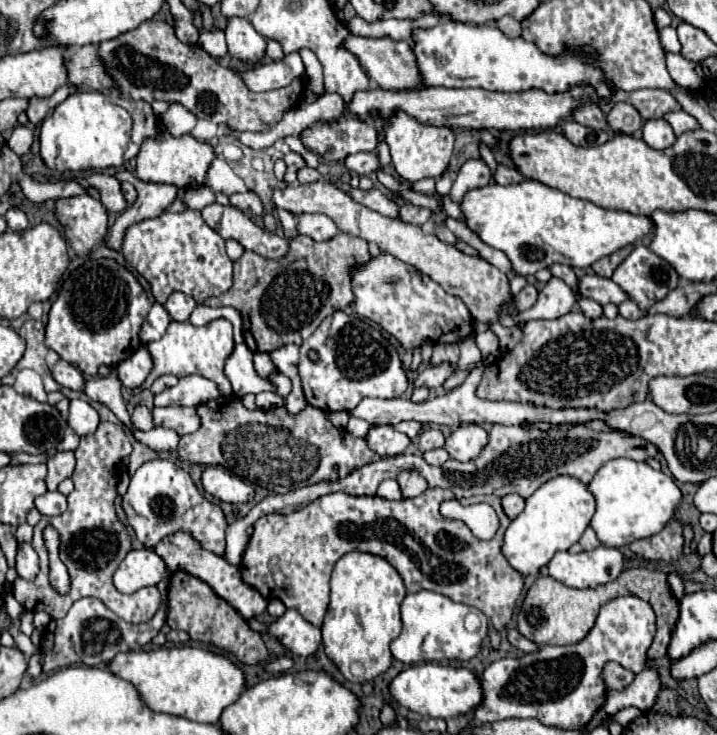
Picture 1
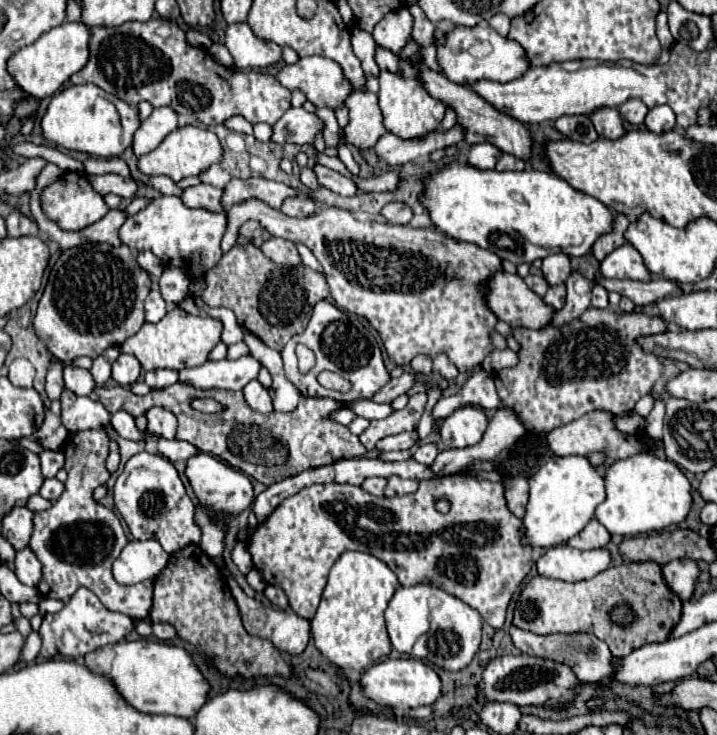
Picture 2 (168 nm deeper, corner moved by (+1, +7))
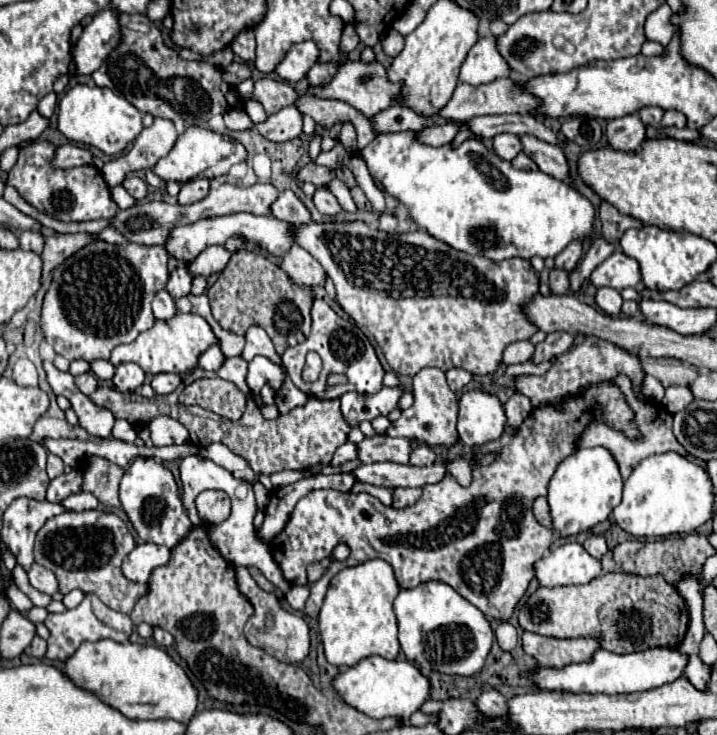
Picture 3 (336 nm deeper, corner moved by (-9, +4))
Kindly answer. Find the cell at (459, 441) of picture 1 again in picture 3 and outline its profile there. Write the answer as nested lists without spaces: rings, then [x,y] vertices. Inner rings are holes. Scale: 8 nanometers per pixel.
[[[472,389],[460,399],[458,435],[468,447],[480,447],[500,439],[504,431],[506,415],[502,403],[484,391]]]

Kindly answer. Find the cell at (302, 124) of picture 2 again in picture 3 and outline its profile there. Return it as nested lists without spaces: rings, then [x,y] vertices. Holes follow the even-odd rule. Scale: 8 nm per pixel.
[[[282,107],[278,113],[270,115],[266,123],[254,125],[266,139],[274,143],[284,143],[302,135],[302,113],[296,107]]]

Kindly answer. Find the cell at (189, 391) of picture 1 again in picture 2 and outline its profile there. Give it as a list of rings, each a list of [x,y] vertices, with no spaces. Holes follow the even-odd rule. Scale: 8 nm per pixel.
[[[248,356],[238,360],[220,360],[206,362],[200,368],[184,368],[180,370],[180,380],[188,380],[188,384],[196,388],[226,388],[226,390],[242,390],[250,380],[254,380],[260,372],[262,364]]]

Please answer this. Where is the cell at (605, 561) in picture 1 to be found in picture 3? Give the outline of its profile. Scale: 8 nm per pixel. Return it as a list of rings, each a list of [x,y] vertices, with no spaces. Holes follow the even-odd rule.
[[[568,541],[536,561],[536,577],[544,587],[582,585],[602,575],[600,559],[594,559],[576,541]]]

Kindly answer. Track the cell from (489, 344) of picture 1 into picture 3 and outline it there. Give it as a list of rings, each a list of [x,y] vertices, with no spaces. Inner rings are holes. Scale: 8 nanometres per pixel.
[[[516,341],[504,349],[504,363],[524,363],[534,355],[534,345],[530,341]]]

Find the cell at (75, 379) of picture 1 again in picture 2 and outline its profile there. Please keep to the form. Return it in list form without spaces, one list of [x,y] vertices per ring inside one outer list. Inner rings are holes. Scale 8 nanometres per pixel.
[[[68,364],[64,368],[64,386],[78,396],[88,396],[94,388],[94,378],[88,370],[82,370],[82,368]]]

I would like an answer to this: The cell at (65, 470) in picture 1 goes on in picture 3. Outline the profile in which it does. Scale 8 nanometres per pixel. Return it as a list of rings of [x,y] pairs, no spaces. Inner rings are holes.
[[[50,453],[50,455],[48,455],[48,477],[54,479],[54,477],[58,477],[58,475],[62,475],[62,473],[64,473],[64,463],[62,463],[62,459]]]

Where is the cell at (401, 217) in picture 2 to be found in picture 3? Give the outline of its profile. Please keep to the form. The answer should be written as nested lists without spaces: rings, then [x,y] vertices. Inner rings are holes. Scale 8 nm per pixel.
[[[390,213],[380,215],[380,231],[396,233],[396,227],[398,227],[398,219],[394,215],[390,215]]]

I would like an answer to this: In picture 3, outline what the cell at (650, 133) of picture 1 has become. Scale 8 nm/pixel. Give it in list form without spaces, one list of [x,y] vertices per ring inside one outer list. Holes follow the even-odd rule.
[[[666,111],[662,117],[662,127],[686,127],[686,117],[680,111]]]

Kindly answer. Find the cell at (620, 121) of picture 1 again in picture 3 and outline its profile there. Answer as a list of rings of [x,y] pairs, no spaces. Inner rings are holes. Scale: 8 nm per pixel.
[[[642,107],[638,111],[638,115],[640,115],[644,125],[654,125],[656,127],[656,125],[660,125],[660,119],[662,119],[664,111],[660,107]]]

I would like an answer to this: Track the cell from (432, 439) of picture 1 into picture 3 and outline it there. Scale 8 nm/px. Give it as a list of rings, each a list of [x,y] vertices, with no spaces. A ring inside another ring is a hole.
[[[374,435],[358,443],[358,459],[362,463],[376,463],[376,461],[408,463],[410,453],[412,453],[410,439],[392,439],[388,435]]]

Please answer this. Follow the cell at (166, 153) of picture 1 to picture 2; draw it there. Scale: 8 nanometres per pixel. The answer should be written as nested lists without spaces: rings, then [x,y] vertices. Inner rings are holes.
[[[184,126],[184,128],[176,128],[174,132],[170,132],[156,150],[140,156],[138,170],[144,172],[146,176],[162,174],[178,182],[188,176],[198,176],[200,172],[208,170],[212,164],[218,164],[222,160],[222,154],[224,154],[222,144],[214,132],[210,132],[208,128],[198,128],[198,126]]]

